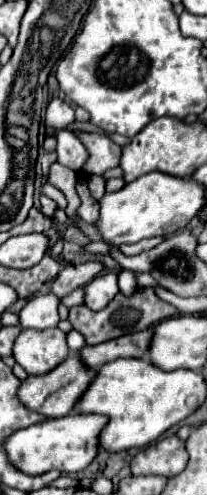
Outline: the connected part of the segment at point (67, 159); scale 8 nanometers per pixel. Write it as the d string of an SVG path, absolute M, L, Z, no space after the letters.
M57 131L57 161L73 171L83 169L89 159L89 151L75 131Z

